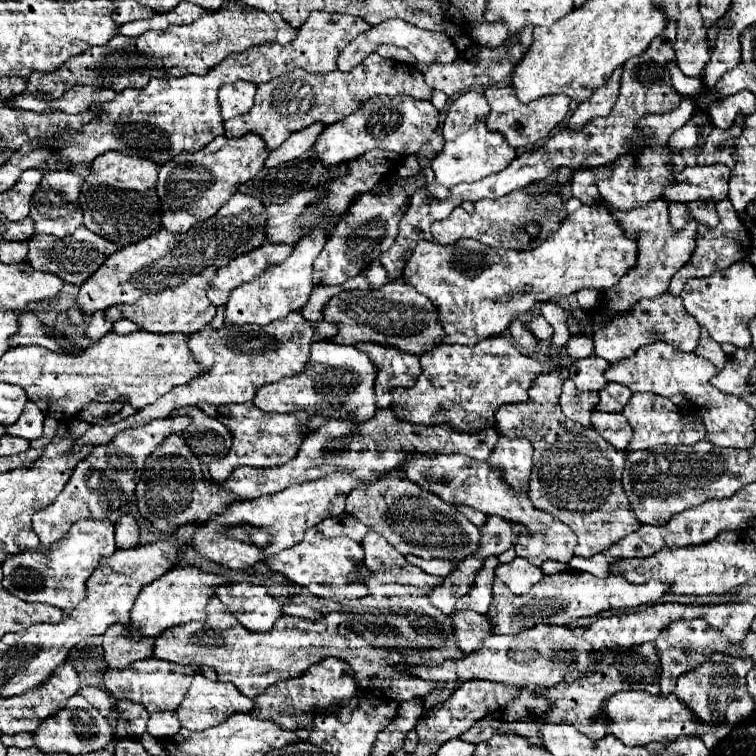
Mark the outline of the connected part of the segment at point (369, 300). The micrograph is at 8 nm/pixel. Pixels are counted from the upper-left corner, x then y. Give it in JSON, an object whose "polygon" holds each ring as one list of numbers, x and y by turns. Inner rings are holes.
{"polygon":[[400,279,384,285,380,291,342,291,324,305,322,317,338,327,338,333,330,341,342,345,372,341,380,345,394,345,404,353,420,355,436,347,440,337,444,337,444,331,436,325,436,311,432,309,432,303]]}

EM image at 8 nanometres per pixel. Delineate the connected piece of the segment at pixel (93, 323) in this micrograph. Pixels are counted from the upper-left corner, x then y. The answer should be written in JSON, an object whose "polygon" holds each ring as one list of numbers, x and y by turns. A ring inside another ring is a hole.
{"polygon":[[96,311,96,313,92,315,92,319,90,319,90,323,86,325,84,333,86,333,88,337,92,337,92,339,100,339,100,337,104,337,110,329,112,329,112,323,106,321,106,317,104,317,102,311]]}

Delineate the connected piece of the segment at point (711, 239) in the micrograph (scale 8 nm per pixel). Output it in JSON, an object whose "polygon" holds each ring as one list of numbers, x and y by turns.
{"polygon":[[728,199,716,203,716,213,720,217,720,223,716,227,708,227,708,225,702,225,698,223,698,233,696,233,696,249,692,251,692,257,686,265,682,265,670,279,670,287,668,287,668,293,670,295,680,295,686,281,690,277,708,277,708,275,714,275,716,271,724,271,728,269,730,265,734,265,736,261,742,261,746,259,754,245,752,245,752,233,750,229,742,223,742,219,738,217,738,213,734,211,732,203]]}

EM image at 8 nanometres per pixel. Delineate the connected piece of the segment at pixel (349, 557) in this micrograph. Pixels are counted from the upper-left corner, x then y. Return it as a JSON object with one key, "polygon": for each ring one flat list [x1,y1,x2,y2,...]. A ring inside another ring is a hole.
{"polygon":[[310,527,306,529,302,543,296,543,294,547,264,559,264,565,270,571,288,577,296,585,310,589,318,597,332,597,336,601,342,601,342,599,356,599,368,593,366,585,362,581,356,581,354,577,354,567,356,563,362,561,362,557,364,557,364,549,358,541,346,537,326,539,318,531,318,527]]}

